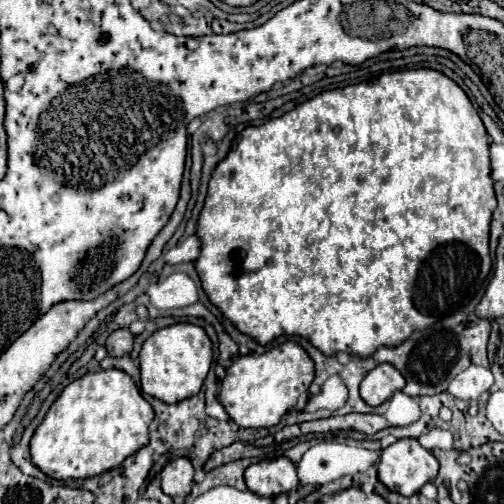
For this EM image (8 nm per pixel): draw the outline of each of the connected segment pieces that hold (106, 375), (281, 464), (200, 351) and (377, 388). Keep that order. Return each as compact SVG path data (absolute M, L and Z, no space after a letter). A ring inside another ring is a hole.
M118 369L98 371L98 373L86 373L84 377L72 381L52 403L48 409L44 421L34 431L34 437L30 441L30 457L32 463L48 477L58 481L68 479L86 479L100 475L108 469L120 467L122 461L136 453L136 449L144 447L148 443L148 427L154 419L152 405L140 395L136 389L136 383L132 377Z
M288 457L264 459L250 465L244 473L246 487L262 497L276 497L288 493L300 485L296 475L296 465Z
M176 323L158 329L150 335L140 349L140 387L146 395L152 395L164 403L178 403L194 397L212 365L212 343L202 327L190 323Z
M388 363L376 365L376 369L372 369L364 381L360 383L360 397L376 407L382 405L386 399L392 397L394 391L400 391L404 387L404 377L400 375L400 371Z

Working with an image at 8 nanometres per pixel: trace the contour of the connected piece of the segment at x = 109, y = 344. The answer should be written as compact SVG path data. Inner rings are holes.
M116 329L106 339L106 351L108 351L110 357L128 355L132 351L132 341L134 341L134 337L132 337L132 333L128 329Z

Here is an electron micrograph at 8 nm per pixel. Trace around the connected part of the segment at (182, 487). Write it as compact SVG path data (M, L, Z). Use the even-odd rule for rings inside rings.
M186 457L170 461L162 469L162 491L170 497L186 497L194 485L194 467Z

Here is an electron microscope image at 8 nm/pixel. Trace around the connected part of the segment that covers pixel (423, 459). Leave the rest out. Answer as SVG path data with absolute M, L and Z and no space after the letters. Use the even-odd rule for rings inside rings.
M398 439L386 447L378 463L378 479L394 493L410 497L438 473L436 457L416 439Z

